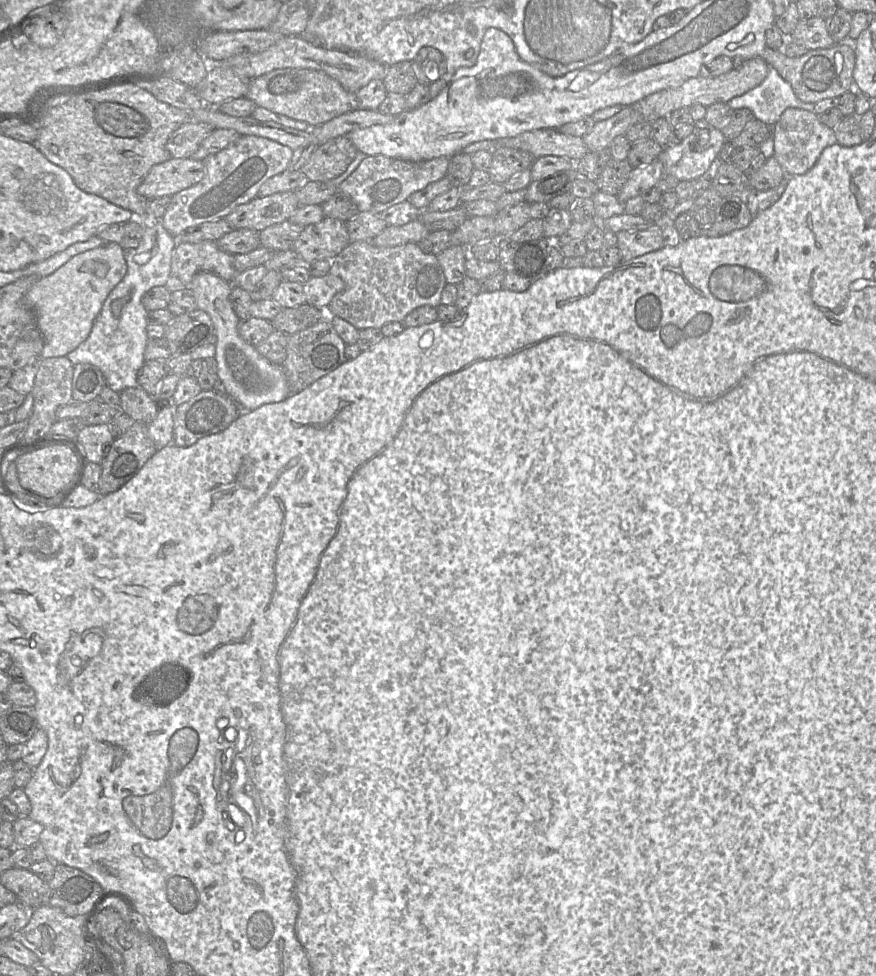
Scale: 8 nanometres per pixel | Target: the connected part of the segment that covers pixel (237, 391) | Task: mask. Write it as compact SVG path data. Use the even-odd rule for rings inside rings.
M210 272L197 273L190 285L197 308L211 318L216 336L217 373L222 392L233 399L241 411L254 411L264 405L284 401L290 395L288 382L281 365L263 357L254 346L246 343L239 335L241 320L236 315L230 294L232 284Z

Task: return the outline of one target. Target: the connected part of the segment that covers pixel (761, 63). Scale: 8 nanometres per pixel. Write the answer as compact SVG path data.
M761 57L745 59L738 68L733 68L727 73L714 78L702 78L699 75L689 78L678 87L664 89L655 92L648 97L634 103L634 107L642 116L643 121L653 122L668 115L679 108L689 108L700 104L708 107L714 103L727 103L732 98L740 96L759 85L767 76L770 66Z

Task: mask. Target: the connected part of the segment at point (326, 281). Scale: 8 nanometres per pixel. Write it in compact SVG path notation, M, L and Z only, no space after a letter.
M335 275L310 277L304 284L305 303L325 311L332 298L343 291L344 287L343 280Z

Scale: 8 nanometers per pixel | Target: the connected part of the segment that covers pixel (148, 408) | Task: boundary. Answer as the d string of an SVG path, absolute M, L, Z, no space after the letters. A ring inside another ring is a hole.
M138 386L120 392L120 408L134 421L150 424L158 414L159 404Z

